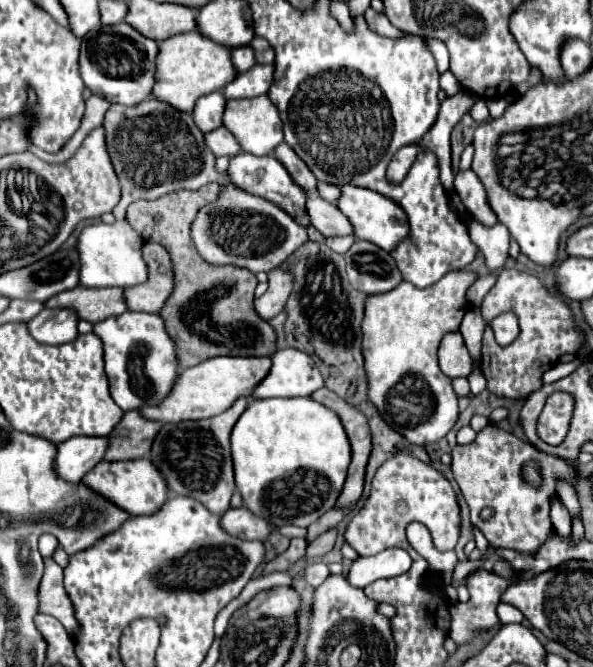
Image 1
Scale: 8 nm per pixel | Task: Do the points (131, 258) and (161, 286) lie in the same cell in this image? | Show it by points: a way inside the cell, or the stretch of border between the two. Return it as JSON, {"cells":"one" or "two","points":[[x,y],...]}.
{"cells":"two","points":[[123,288],[139,285],[139,283],[144,283],[147,280],[147,264],[143,259],[141,251],[141,247],[144,245],[144,242]]}

